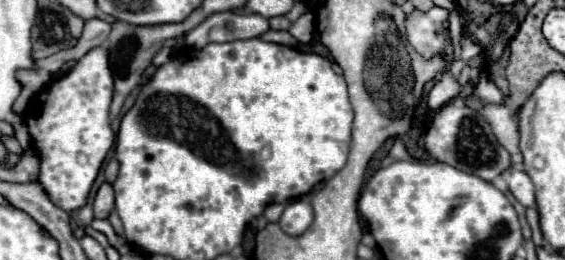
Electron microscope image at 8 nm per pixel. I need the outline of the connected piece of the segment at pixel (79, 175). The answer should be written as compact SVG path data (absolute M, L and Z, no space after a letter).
M91 49L63 77L51 81L33 103L27 115L27 129L39 155L39 177L49 199L67 213L81 209L87 203L89 191L103 159L107 157L115 135L109 125L109 105L113 95L113 77L109 71L107 51Z

